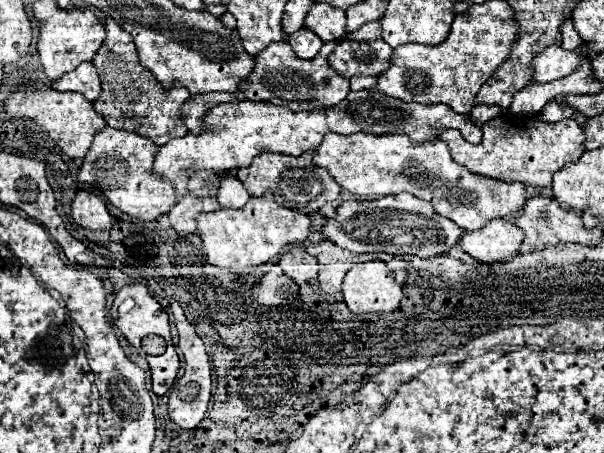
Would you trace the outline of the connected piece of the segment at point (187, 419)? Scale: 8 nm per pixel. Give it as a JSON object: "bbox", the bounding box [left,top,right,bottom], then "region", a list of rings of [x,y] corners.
{"bbox":[168,330,212,430],"region":[[[194,330],[194,334],[178,336],[178,348],[184,354],[186,368],[184,368],[182,378],[176,382],[174,390],[170,392],[168,414],[170,414],[170,420],[176,422],[182,430],[192,430],[192,428],[196,428],[202,422],[204,412],[206,412],[208,402],[210,402],[210,388],[212,388],[212,380],[210,380],[210,360],[208,360],[204,342],[196,334],[196,330]]]}

